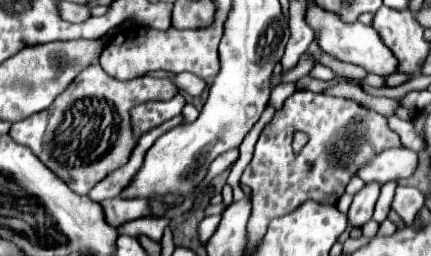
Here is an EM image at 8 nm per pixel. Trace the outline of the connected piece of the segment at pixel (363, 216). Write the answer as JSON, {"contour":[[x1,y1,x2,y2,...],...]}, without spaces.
{"contour":[[367,184,355,198,353,198,353,204,349,208,349,224,353,228,361,228,365,222,371,220,371,214,373,214,373,206,375,206,375,200,379,198,379,190,381,186,379,184]]}

